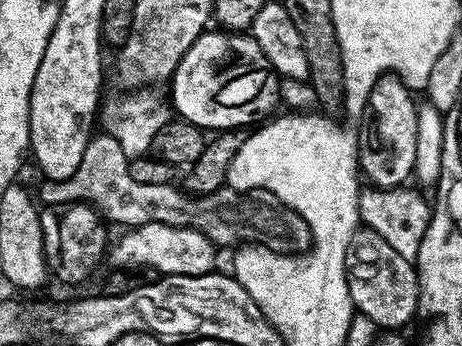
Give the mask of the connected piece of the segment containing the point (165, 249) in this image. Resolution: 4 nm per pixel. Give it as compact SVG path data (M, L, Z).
M160 222L139 224L131 227L118 241L113 241L109 249L111 265L122 270L145 268L153 270L162 276L202 276L205 272L215 271L214 252L215 244L195 228L173 228Z

